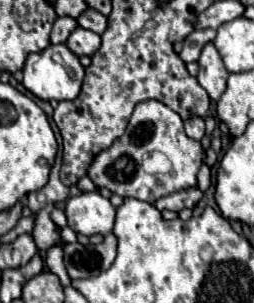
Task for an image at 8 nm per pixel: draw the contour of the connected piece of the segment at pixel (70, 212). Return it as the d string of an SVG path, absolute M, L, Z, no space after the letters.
M83 192L73 196L65 204L69 226L77 234L107 236L115 224L115 208L99 192Z

